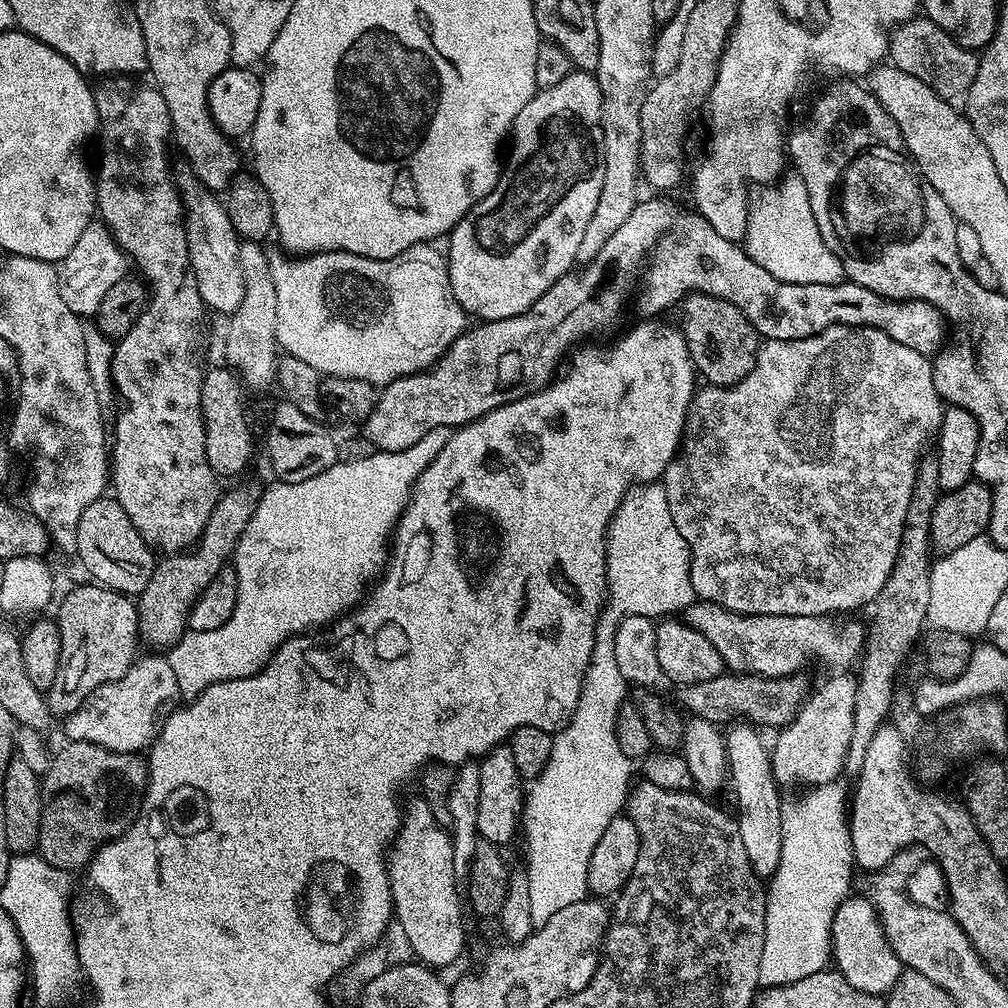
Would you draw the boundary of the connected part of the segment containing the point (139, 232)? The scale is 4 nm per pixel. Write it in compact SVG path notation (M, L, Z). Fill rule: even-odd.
M113 74L103 77L95 85L96 94L96 119L98 121L98 140L100 136L100 169L97 167L94 172L94 183L96 185L96 210L99 219L105 228L111 232L116 239L116 245L124 251L129 261L145 276L146 287L149 291L148 299L140 316L130 326L130 330L121 340L115 341L112 349L112 386L117 397L124 399L124 409L116 416L116 425L110 428L110 488L114 493L115 500L120 503L122 510L126 510L130 522L138 526L138 534L154 550L164 554L175 554L191 549L196 541L200 539L202 530L210 518L218 499L216 483L218 477L210 462L206 458L206 430L204 429L204 415L202 414L202 382L204 381L205 369L200 368L200 327L204 324L206 309L202 302L202 294L198 294L198 282L194 278L194 270L188 253L186 242L186 226L184 225L184 202L180 198L180 189L177 181L172 180L172 172L168 169L168 156L164 153L164 143L169 143L173 135L172 119L166 110L166 98L151 83L143 84L140 78L132 74Z

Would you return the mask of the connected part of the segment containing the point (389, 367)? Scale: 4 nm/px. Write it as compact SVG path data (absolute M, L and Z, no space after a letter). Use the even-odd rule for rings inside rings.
M417 242L410 246L402 254L398 254L389 260L371 260L362 258L358 254L349 252L314 252L303 258L289 258L283 251L276 250L269 255L270 274L274 274L274 290L278 297L278 330L276 331L277 345L287 355L294 358L302 358L309 366L324 376L341 376L342 378L354 378L362 382L370 382L377 386L383 386L394 382L403 376L409 376L415 372L422 372L432 367L439 360L446 349L454 343L463 332L466 331L466 314L462 306L454 298L454 290L450 286L450 274L448 273L448 261L445 253L440 252L428 242Z

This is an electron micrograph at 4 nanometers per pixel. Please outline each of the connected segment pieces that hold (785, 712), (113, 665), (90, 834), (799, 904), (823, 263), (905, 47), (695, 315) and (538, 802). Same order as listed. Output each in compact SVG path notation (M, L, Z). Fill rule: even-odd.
M721 674L701 684L685 684L679 689L679 707L685 713L701 716L713 722L721 722L727 716L743 718L753 725L765 724L771 730L779 730L792 720L799 712L801 704L808 699L810 687L803 675L779 676L746 676L743 674Z
M87 583L74 587L63 598L56 614L62 649L57 677L46 699L48 708L58 718L73 713L98 686L122 678L136 659L136 644L140 642L136 604L125 593Z
M73 740L65 743L60 753L51 757L51 764L42 776L40 793L42 794L42 826L40 837L36 843L38 854L50 866L69 874L75 873L75 868L87 869L92 855L101 844L108 843L121 836L125 829L136 819L137 809L144 799L144 787L148 784L148 765L143 755L135 752L115 752L102 746L94 746L90 742ZM64 800L76 804L85 800L88 804L104 804L104 808L67 808Z
M833 782L831 784L817 784L809 787L805 796L800 796L792 805L783 809L782 818L782 846L780 850L780 857L778 858L778 866L774 870L774 874L767 881L766 895L768 901L766 902L766 934L762 942L762 966L760 967L760 982L761 985L773 988L774 986L782 986L790 982L798 982L798 978L806 978L810 974L818 974L825 971L829 967L832 960L832 923L834 922L834 914L838 910L838 906L842 901L848 899L850 889L848 887L852 884L852 872L854 873L854 861L852 858L852 839L850 838L850 830L848 829L848 822L850 819L850 796L840 782Z
M799 175L781 179L778 186L763 189L760 197L751 201L748 210L748 231L742 241L749 258L757 260L774 278L794 282L795 284L838 284L845 279L844 268L840 259L822 242L822 234L818 230L818 222L814 218L814 210L810 210L810 202L806 194L806 186Z
M917 14L906 23L891 29L888 56L898 70L914 74L918 82L926 82L930 90L945 98L963 97L974 82L980 65L977 53L973 49L963 48L957 40L950 38L950 34L946 34L946 30L942 30L942 26L938 26L924 14Z
M689 292L679 301L679 308L678 327L692 355L692 364L703 379L704 376L708 379L705 381L709 385L729 388L742 382L742 378L746 378L746 374L754 370L756 350L760 347L762 338L756 333L746 314L738 310L738 306L710 294Z
M663 483L634 484L622 498L618 510L608 527L606 542L606 578L608 579L608 595L604 609L596 623L594 634L594 650L590 654L590 666L582 682L582 694L578 698L578 706L568 723L553 735L550 758L546 766L552 763L552 794L536 794L526 792L524 811L522 813L522 832L526 837L526 848L552 848L552 909L557 911L562 906L570 906L570 902L578 902L589 895L588 867L590 854L594 854L594 846L598 846L598 838L610 826L614 817L625 811L634 760L627 757L618 746L616 737L616 719L621 705L629 699L630 685L618 670L614 655L614 636L619 623L628 615L653 615L652 608L665 608L665 613L680 614L697 600L696 591L690 578L690 562L692 555L686 546L686 538L678 534L678 526L674 526L674 518L670 518L670 502L666 502L666 490ZM536 828L550 828L552 844L534 844Z

